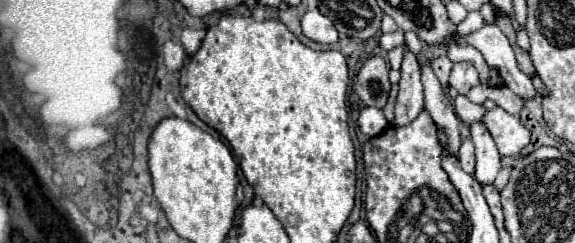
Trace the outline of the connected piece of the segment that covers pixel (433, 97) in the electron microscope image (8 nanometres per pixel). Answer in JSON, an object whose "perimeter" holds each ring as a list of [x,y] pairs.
{"perimeter":[[[429,65],[421,69],[421,81],[425,87],[425,109],[431,113],[435,125],[445,131],[449,155],[457,157],[457,147],[461,147],[461,121],[455,115],[453,99],[441,89],[439,79]]]}

